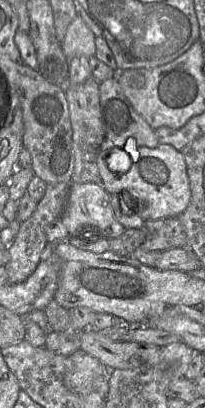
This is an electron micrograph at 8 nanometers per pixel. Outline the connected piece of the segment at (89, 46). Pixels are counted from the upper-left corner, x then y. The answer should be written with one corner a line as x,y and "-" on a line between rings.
76,16
68,26
60,46
67,59
76,56
91,58
96,52
95,38
95,34
83,19

